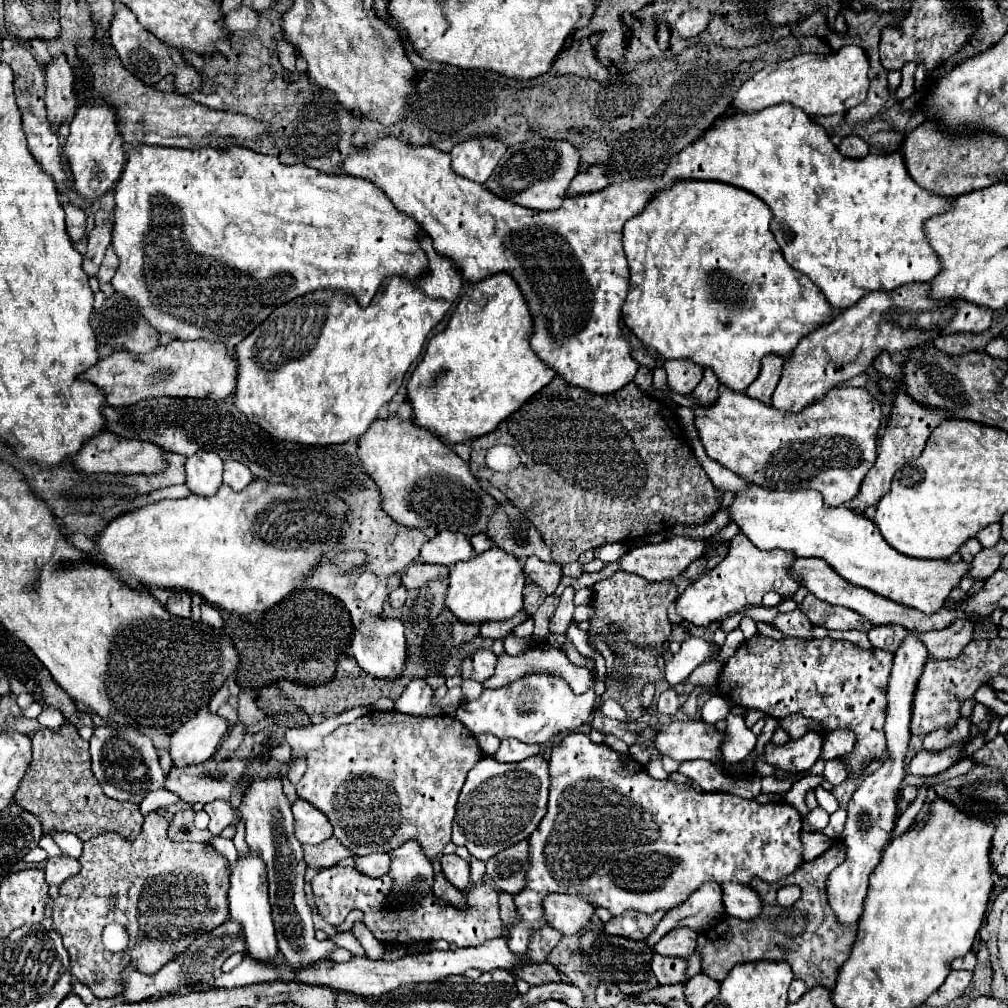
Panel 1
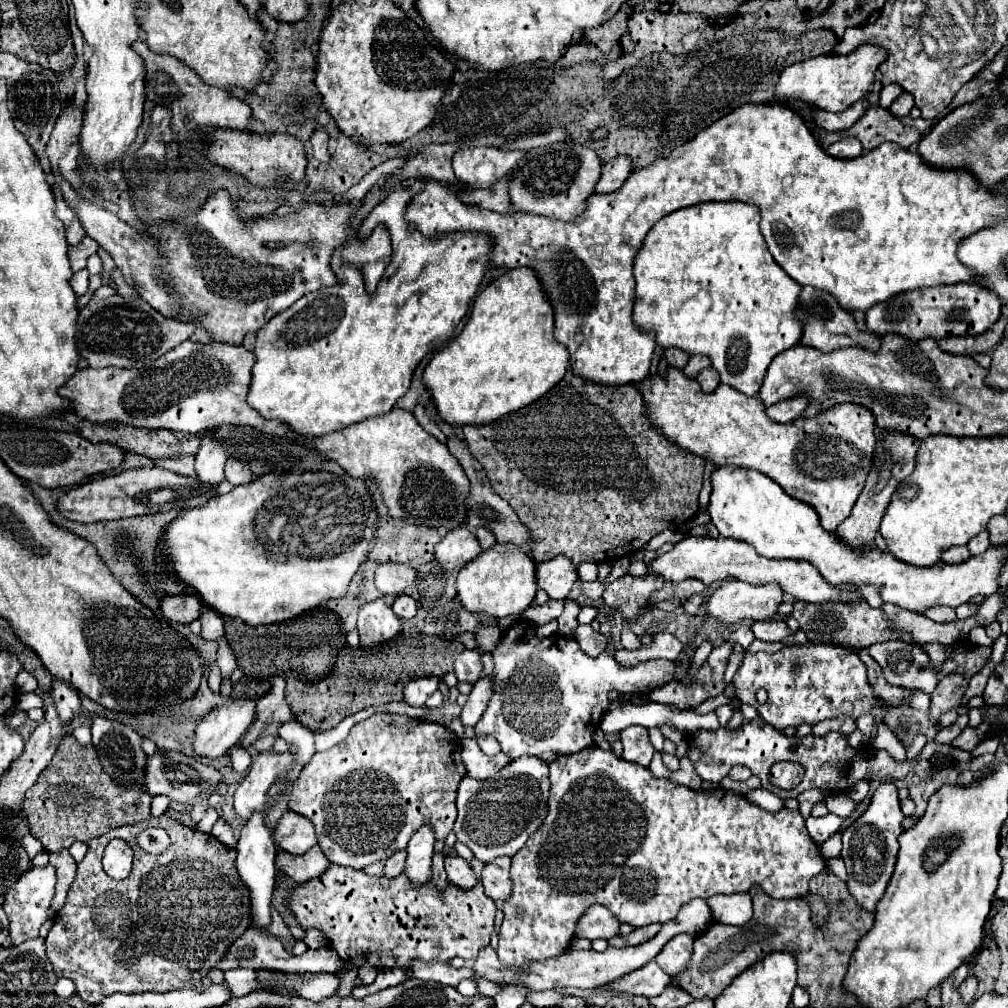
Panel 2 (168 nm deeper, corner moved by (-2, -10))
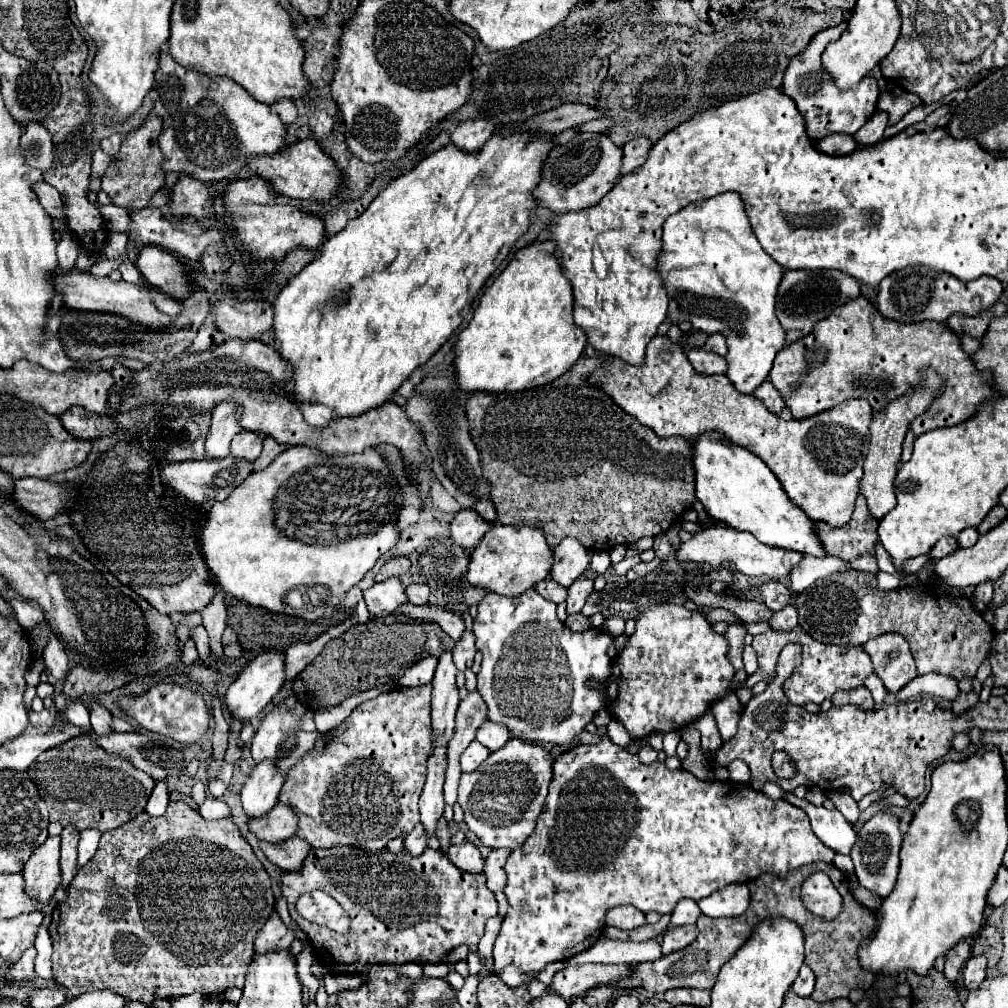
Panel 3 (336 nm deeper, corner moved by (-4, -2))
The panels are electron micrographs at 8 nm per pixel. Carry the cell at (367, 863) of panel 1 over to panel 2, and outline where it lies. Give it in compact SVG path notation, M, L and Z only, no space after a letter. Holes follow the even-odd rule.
M406 851L394 853L394 855L386 861L386 865L384 865L384 875L386 875L386 877L398 877L398 875L402 873L404 859L406 859Z

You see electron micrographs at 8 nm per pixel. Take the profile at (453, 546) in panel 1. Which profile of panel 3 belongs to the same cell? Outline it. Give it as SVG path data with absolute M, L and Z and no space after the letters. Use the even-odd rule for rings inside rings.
M462 509L450 523L454 543L464 549L474 549L488 529L490 523L484 523L484 519L474 509Z

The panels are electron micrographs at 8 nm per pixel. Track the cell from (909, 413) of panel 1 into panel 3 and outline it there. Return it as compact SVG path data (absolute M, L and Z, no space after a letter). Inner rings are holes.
M858 495L854 515L844 527L832 529L826 523L816 523L816 535L824 551L844 561L852 561L864 553L874 553L874 543L878 539L876 529L878 521L868 515L862 495Z

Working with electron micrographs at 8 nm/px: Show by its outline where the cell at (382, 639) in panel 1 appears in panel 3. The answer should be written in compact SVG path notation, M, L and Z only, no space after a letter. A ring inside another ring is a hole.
M388 577L386 581L374 583L366 593L364 593L368 611L372 617L384 617L394 613L402 603L406 603L406 593L404 585L398 577Z

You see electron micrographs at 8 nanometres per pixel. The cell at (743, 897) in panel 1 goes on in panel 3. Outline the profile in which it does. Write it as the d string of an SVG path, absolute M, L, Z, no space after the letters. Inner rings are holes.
M744 883L738 885L728 885L712 895L708 895L706 899L698 901L698 907L704 915L708 917L732 917L732 915L742 915L748 909L748 899L750 899L750 891Z

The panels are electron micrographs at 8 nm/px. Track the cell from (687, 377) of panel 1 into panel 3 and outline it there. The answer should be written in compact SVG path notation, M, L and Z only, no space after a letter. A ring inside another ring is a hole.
M714 333L708 337L704 349L708 351L714 351L714 353L720 353L720 355L726 355L728 353L728 347L726 347L726 337L722 333Z

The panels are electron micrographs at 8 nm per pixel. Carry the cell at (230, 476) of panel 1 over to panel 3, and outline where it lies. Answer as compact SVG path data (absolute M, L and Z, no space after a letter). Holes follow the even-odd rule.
M240 431L232 439L232 455L240 457L240 459L256 461L260 457L260 451L262 451L262 441L264 441L262 433Z

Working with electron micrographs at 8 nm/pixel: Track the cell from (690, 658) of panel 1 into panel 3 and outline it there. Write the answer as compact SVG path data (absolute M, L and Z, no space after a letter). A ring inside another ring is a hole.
M528 589L518 597L486 593L478 605L472 631L476 635L476 649L484 655L476 691L488 705L488 719L510 727L512 737L564 747L570 745L574 737L584 731L584 725L592 721L594 713L604 707L604 691L590 689L586 679L608 679L610 657L606 651L612 643L612 637L602 629L588 629L584 633L570 631L556 617L556 603L542 599L542 595L538 595L534 589Z

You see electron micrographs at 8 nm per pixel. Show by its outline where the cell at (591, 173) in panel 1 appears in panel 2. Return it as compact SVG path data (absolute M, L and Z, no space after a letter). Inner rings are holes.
M624 155L610 159L602 167L602 175L600 175L600 179L594 187L594 193L612 193L612 191L616 191L626 181L630 171L632 171L630 161Z

